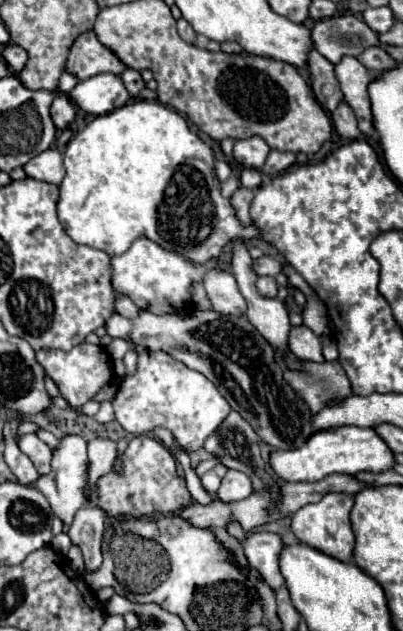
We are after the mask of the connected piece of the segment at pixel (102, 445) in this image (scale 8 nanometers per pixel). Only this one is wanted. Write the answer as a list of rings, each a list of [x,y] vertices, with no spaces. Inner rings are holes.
[[[94,438],[88,444],[88,458],[90,458],[90,484],[98,486],[98,478],[110,472],[114,458],[116,458],[116,442],[106,438]]]

